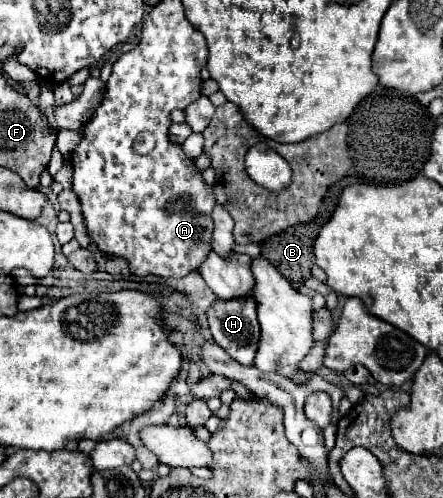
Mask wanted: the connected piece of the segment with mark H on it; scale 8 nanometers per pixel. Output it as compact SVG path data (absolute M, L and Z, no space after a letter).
M237 298L237 300L231 300L231 302L217 300L207 310L207 318L209 318L209 328L211 328L215 342L239 364L253 366L253 358L255 358L257 346L259 346L259 332L261 332L259 322L257 322L255 298Z

